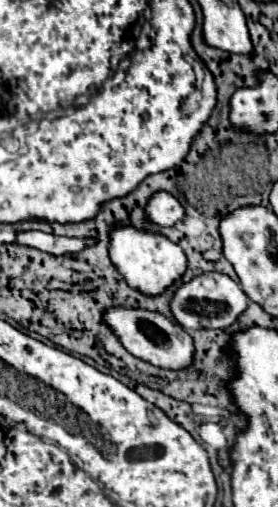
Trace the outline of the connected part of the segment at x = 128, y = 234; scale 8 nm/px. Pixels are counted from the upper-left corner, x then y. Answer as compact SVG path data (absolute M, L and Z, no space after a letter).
M132 226L112 230L110 260L114 262L114 266L126 280L126 284L146 296L160 296L174 282L178 282L188 268L186 254L182 252L182 248L178 244L170 242L162 234L148 234L144 230L136 230Z

